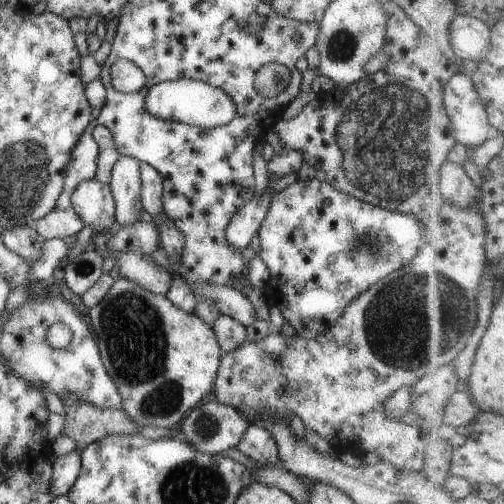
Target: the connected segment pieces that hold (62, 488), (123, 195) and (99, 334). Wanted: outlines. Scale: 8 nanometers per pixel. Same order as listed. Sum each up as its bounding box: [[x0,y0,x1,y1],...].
[[51,448,81,495],[108,156,144,227],[90,275,224,428]]

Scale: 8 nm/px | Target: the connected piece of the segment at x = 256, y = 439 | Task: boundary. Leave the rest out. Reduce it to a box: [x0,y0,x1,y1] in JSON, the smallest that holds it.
[236,423,279,466]

